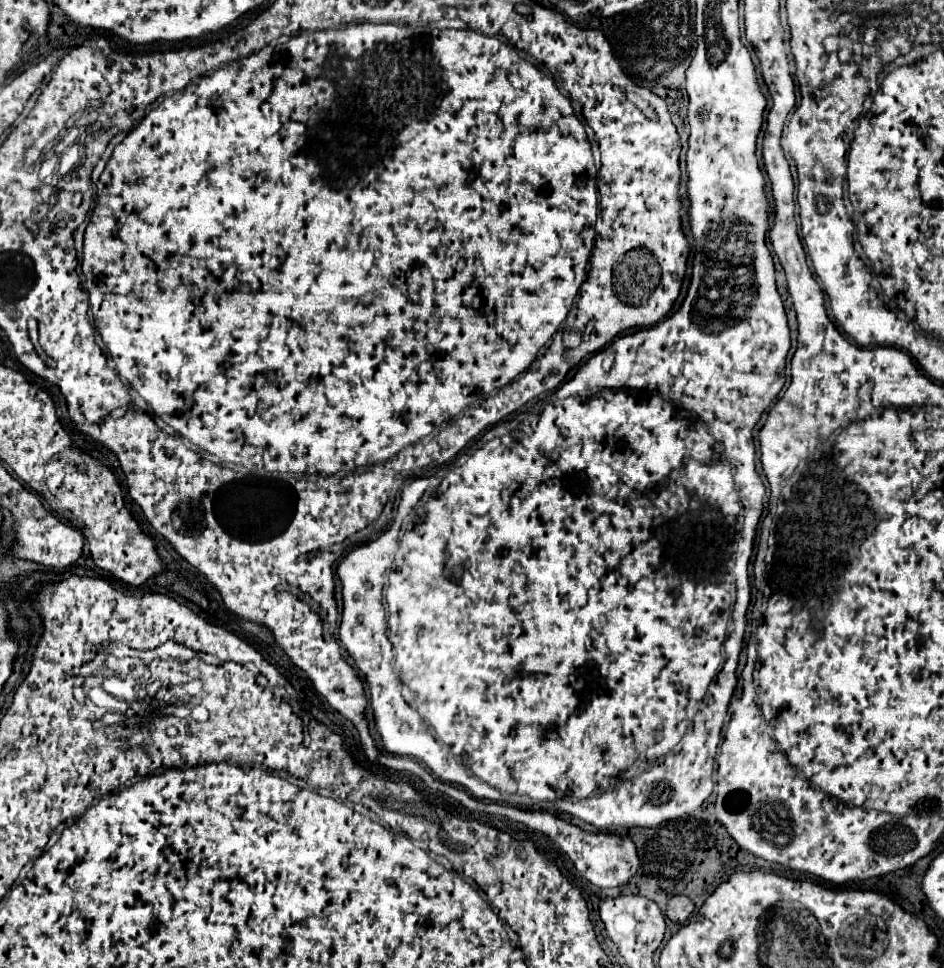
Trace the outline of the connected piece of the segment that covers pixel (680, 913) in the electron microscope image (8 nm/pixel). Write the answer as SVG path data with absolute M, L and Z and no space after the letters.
M672 896L668 902L666 916L676 924L684 924L692 914L692 910L694 910L694 902L688 896Z

